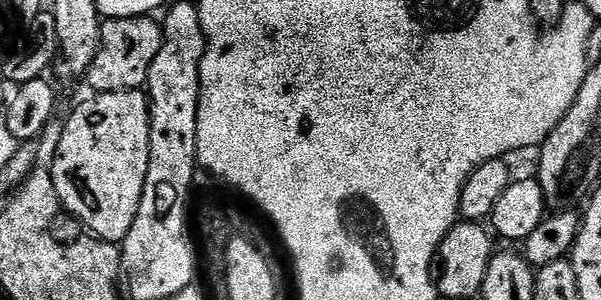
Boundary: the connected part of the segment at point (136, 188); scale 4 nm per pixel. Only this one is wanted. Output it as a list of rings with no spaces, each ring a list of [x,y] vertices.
[[[121,90],[111,94],[95,93],[94,98],[82,102],[70,114],[62,135],[54,166],[49,167],[56,188],[56,196],[66,213],[77,218],[91,234],[105,242],[120,244],[136,220],[140,196],[144,196],[144,180],[148,176],[150,159],[150,103],[142,90]]]

